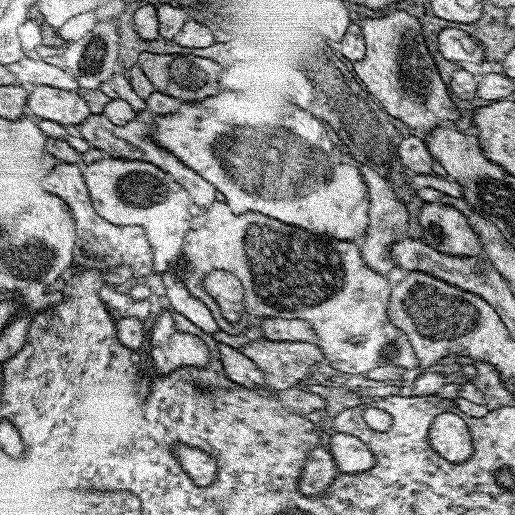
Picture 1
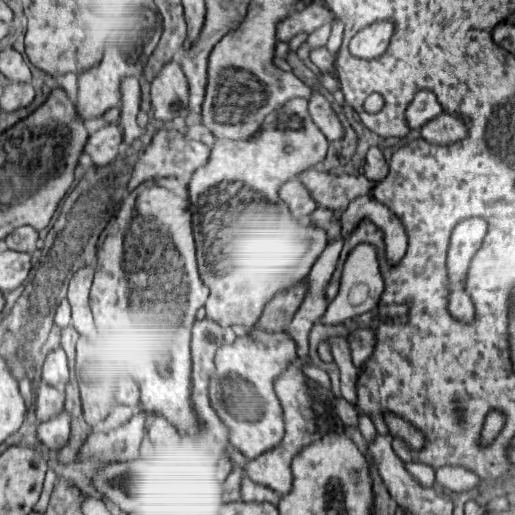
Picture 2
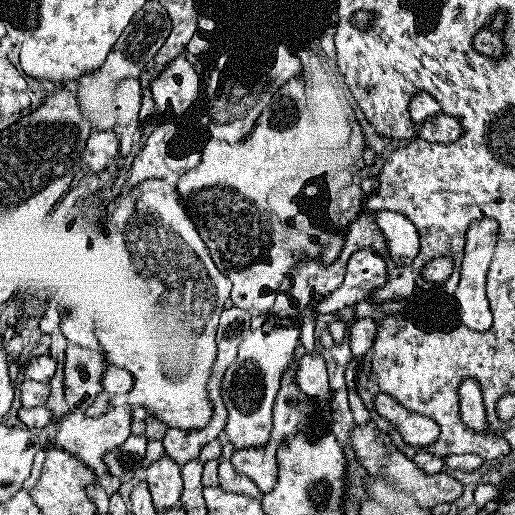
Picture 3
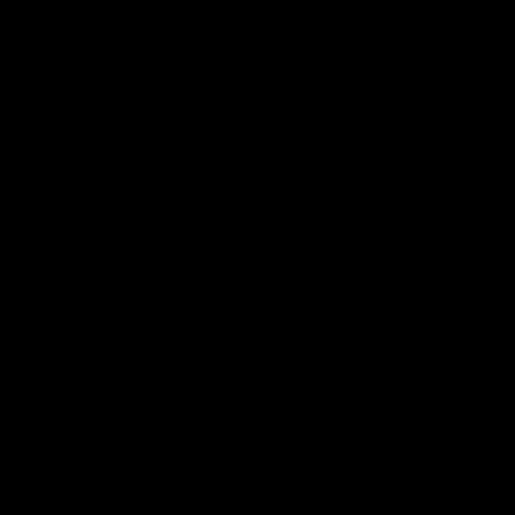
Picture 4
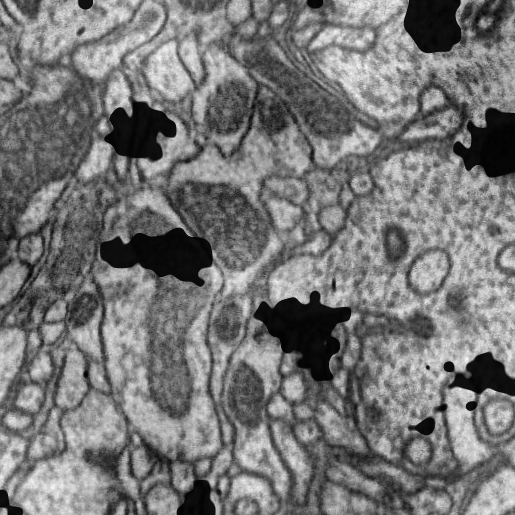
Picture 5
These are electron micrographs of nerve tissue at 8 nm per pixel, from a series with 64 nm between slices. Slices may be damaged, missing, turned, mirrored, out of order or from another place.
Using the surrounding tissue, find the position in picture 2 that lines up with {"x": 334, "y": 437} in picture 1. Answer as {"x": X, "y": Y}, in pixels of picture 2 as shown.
{"x": 406, "y": 129}

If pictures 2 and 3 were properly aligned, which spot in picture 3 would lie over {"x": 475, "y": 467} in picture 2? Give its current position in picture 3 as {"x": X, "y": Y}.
{"x": 489, "y": 451}

